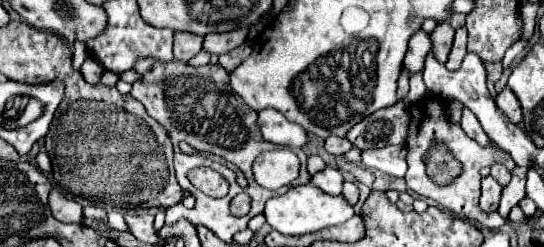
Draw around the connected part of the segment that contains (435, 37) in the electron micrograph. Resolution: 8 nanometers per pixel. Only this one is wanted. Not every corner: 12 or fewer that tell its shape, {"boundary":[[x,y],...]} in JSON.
{"boundary":[[448,22],[436,26],[432,50],[438,62],[446,62],[454,28]]}

